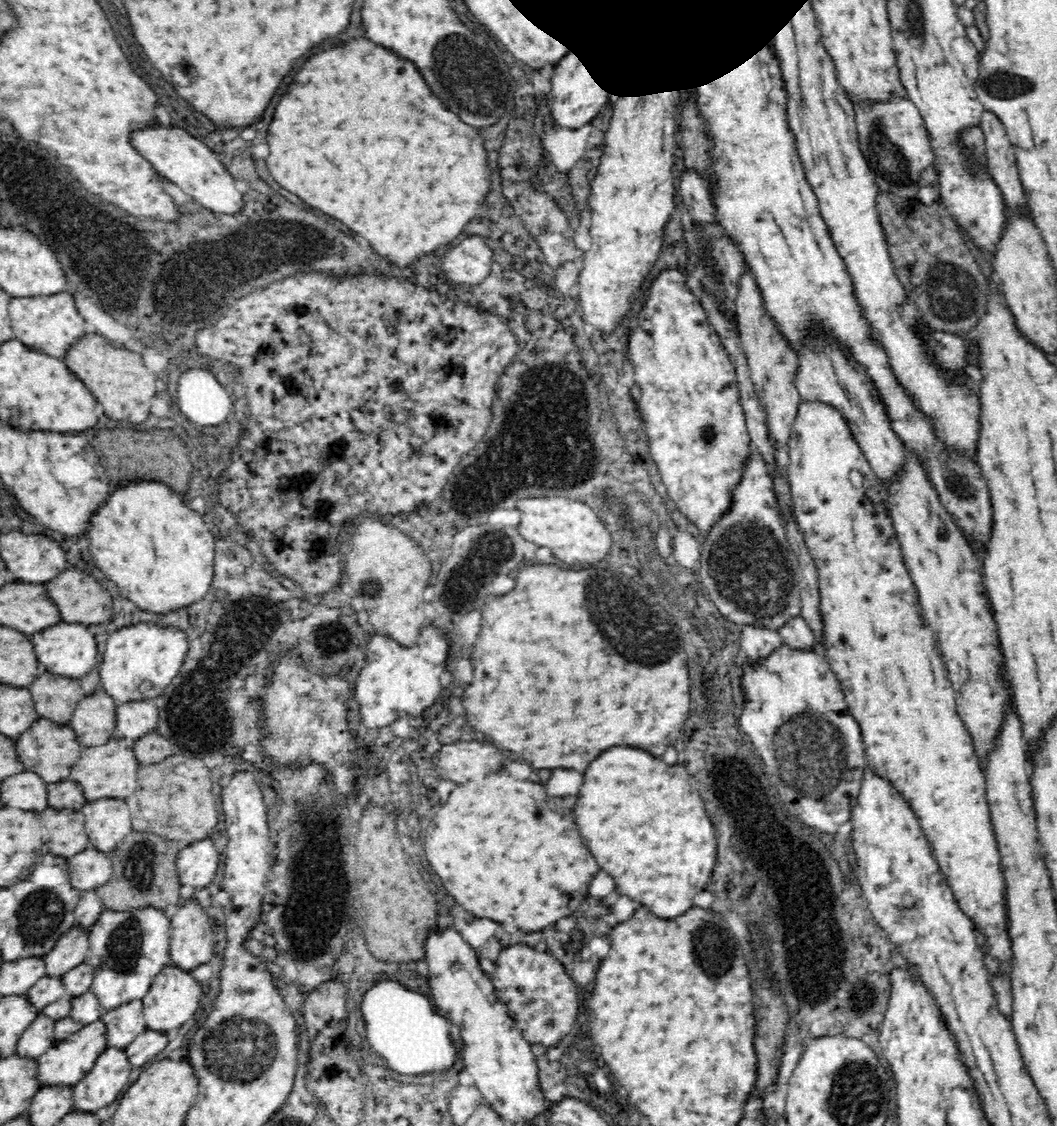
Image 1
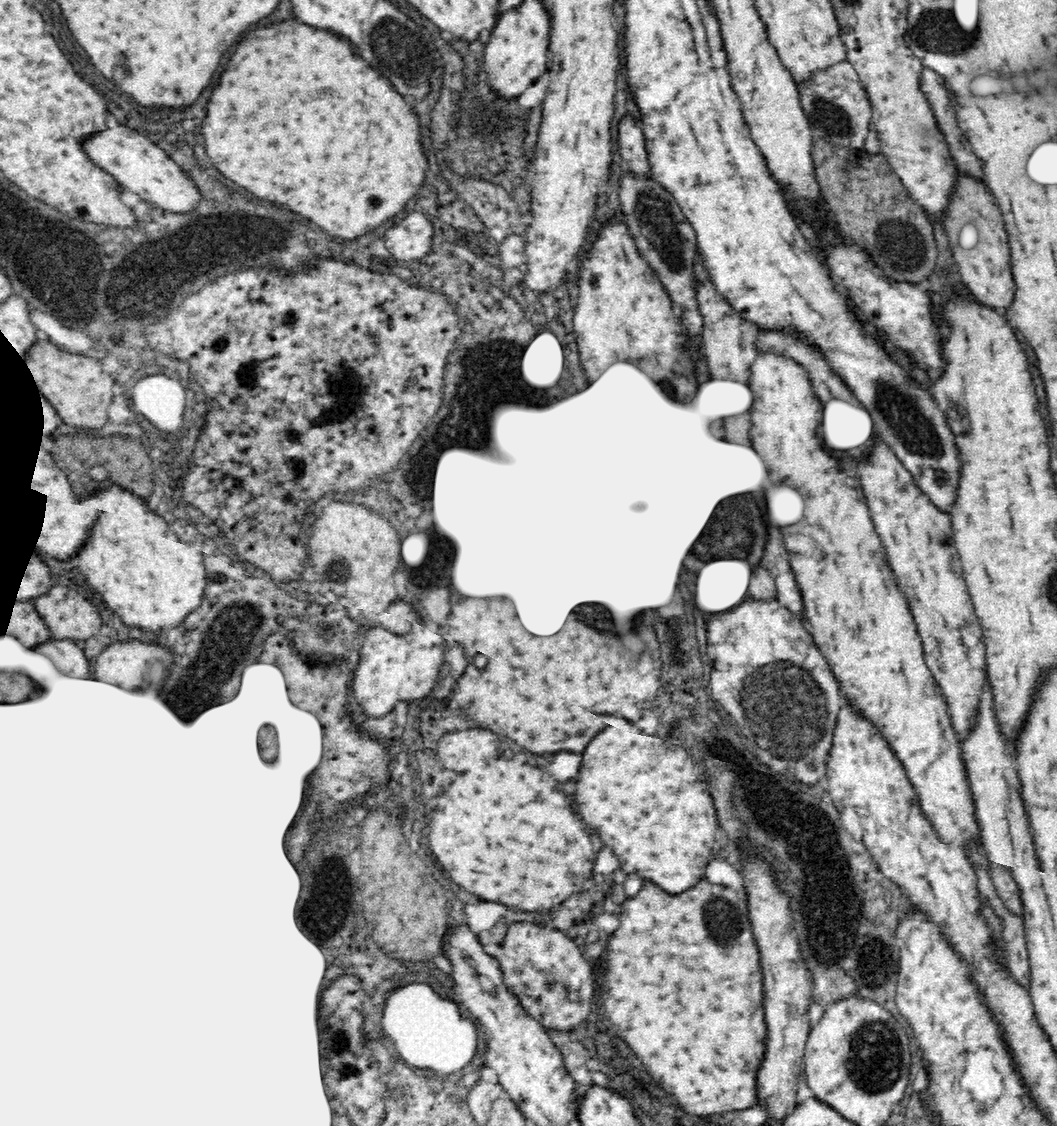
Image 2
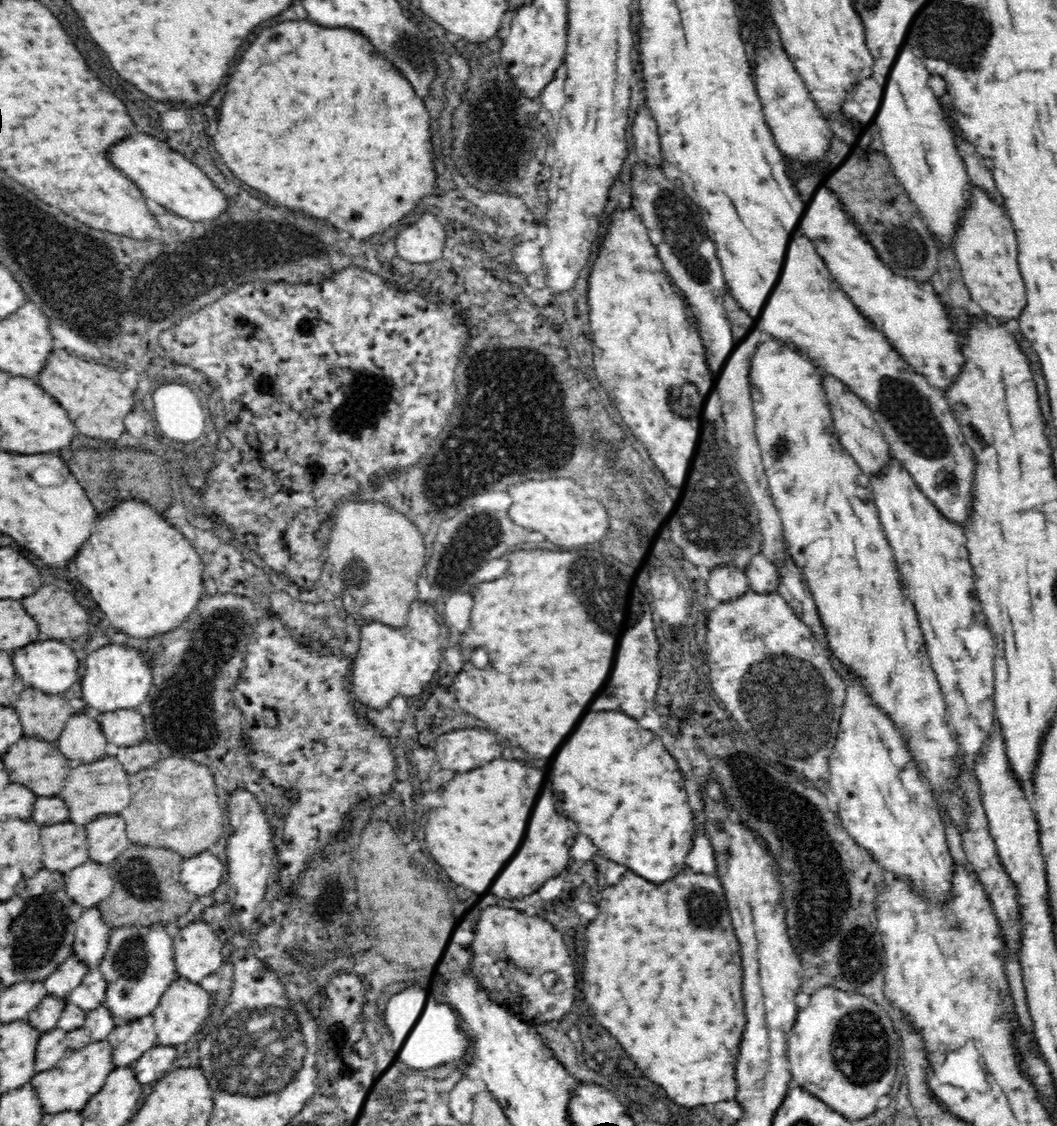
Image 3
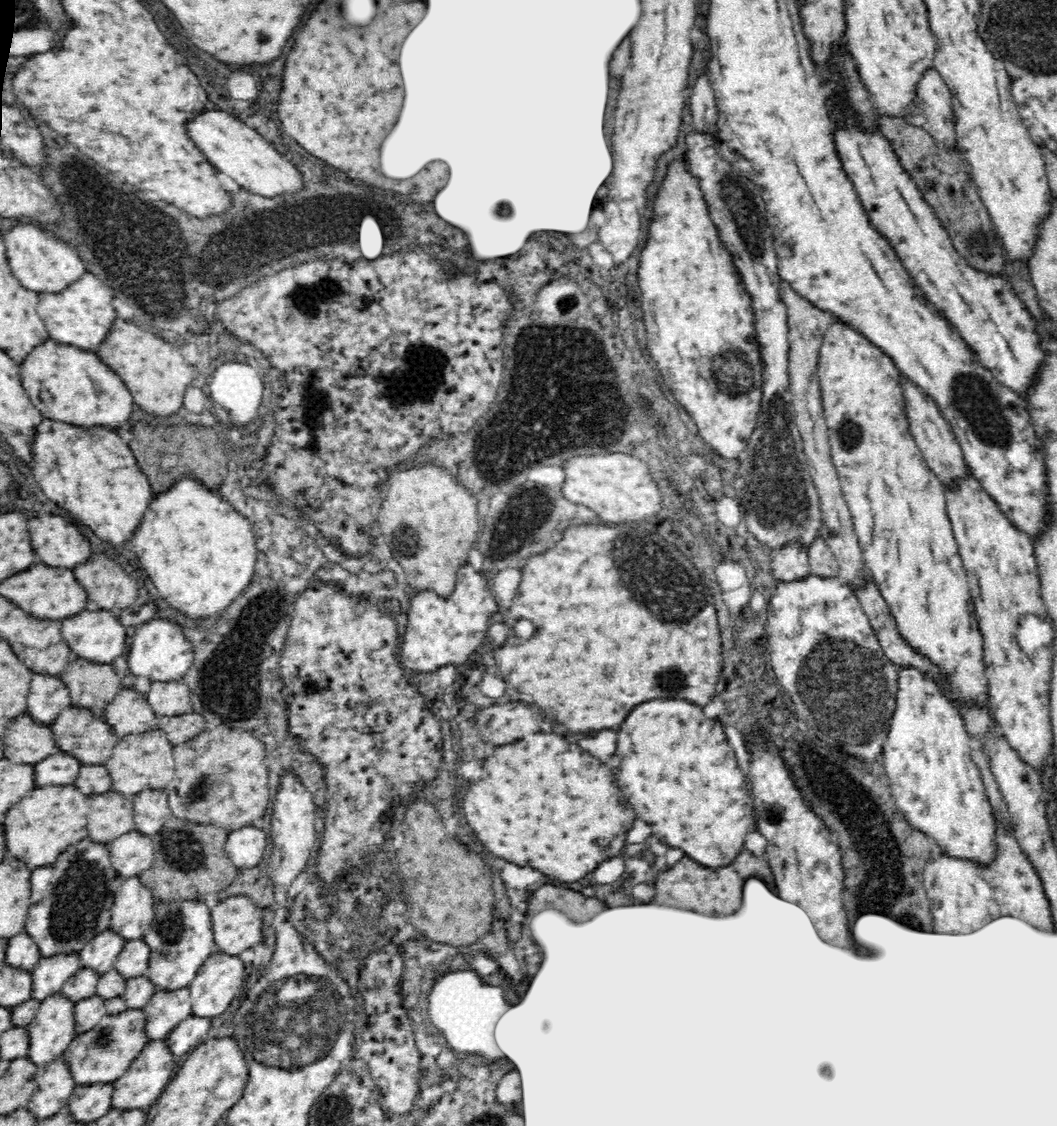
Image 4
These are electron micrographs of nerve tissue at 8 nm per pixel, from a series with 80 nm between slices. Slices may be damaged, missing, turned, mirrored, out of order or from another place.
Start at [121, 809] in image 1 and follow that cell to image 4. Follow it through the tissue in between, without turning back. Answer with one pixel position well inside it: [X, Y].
[152, 812]

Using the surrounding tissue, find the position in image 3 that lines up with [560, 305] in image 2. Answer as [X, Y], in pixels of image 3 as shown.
[579, 313]

